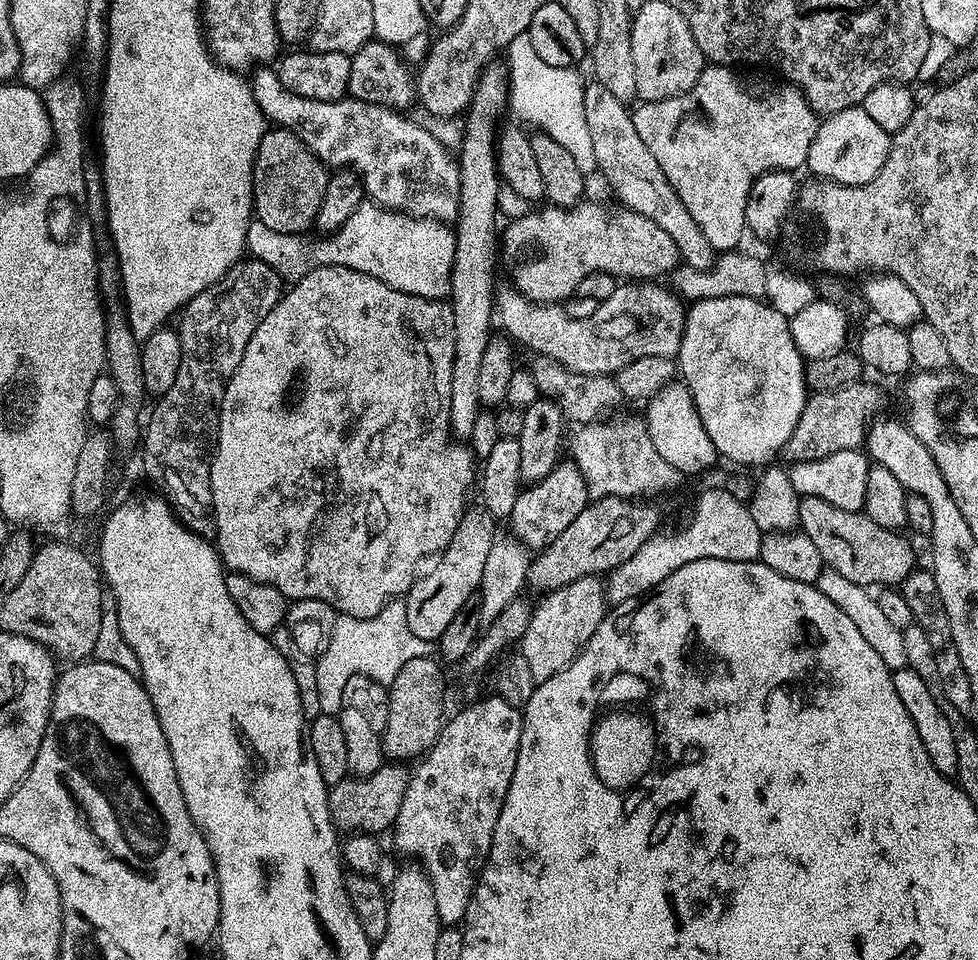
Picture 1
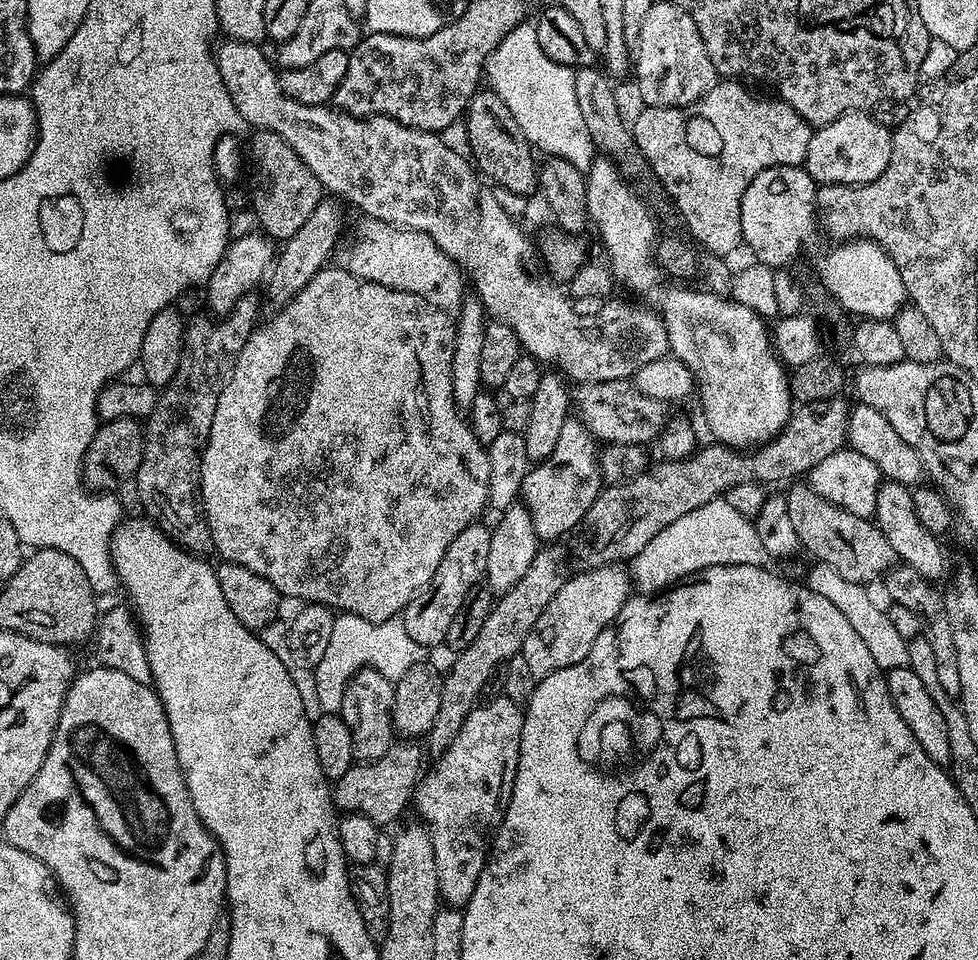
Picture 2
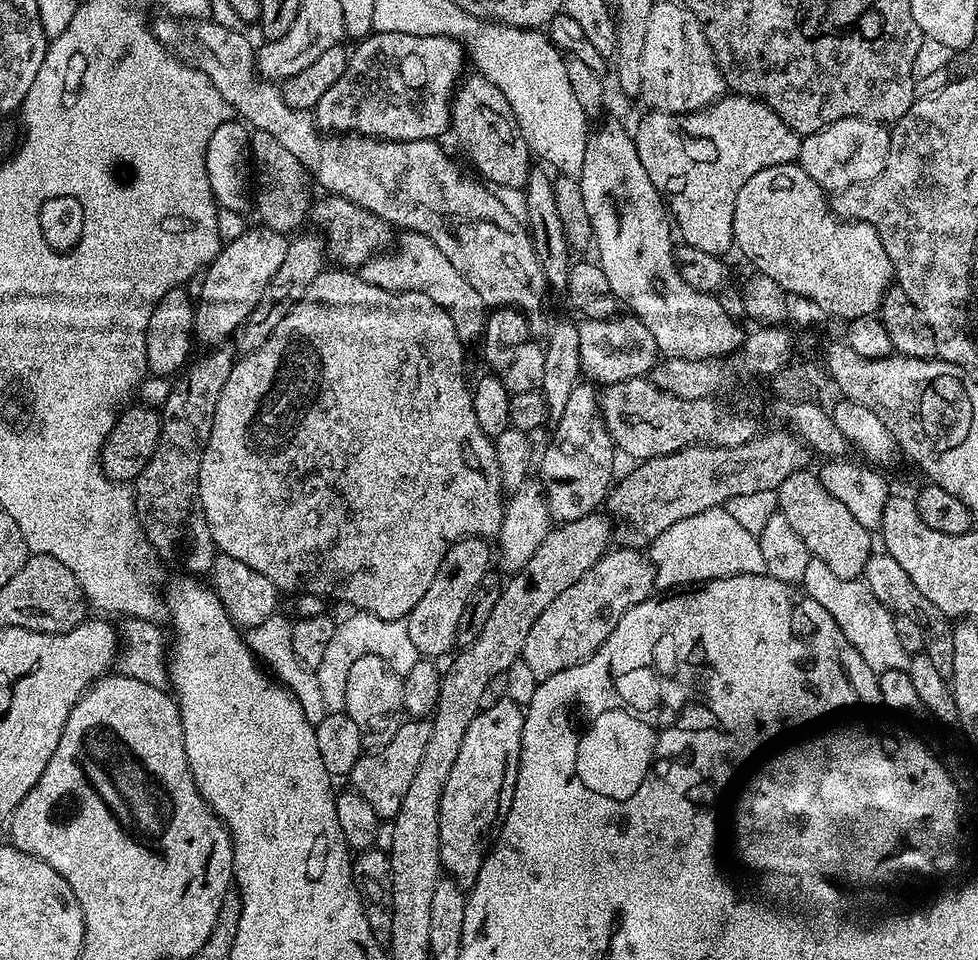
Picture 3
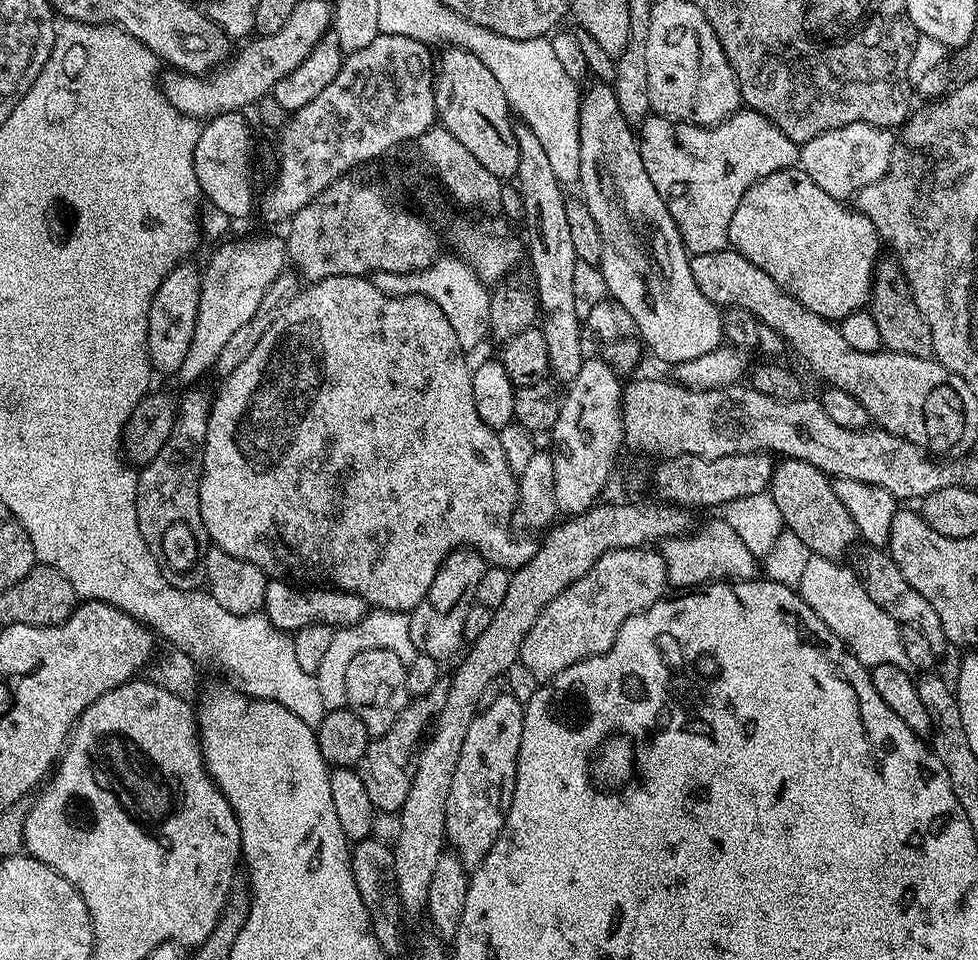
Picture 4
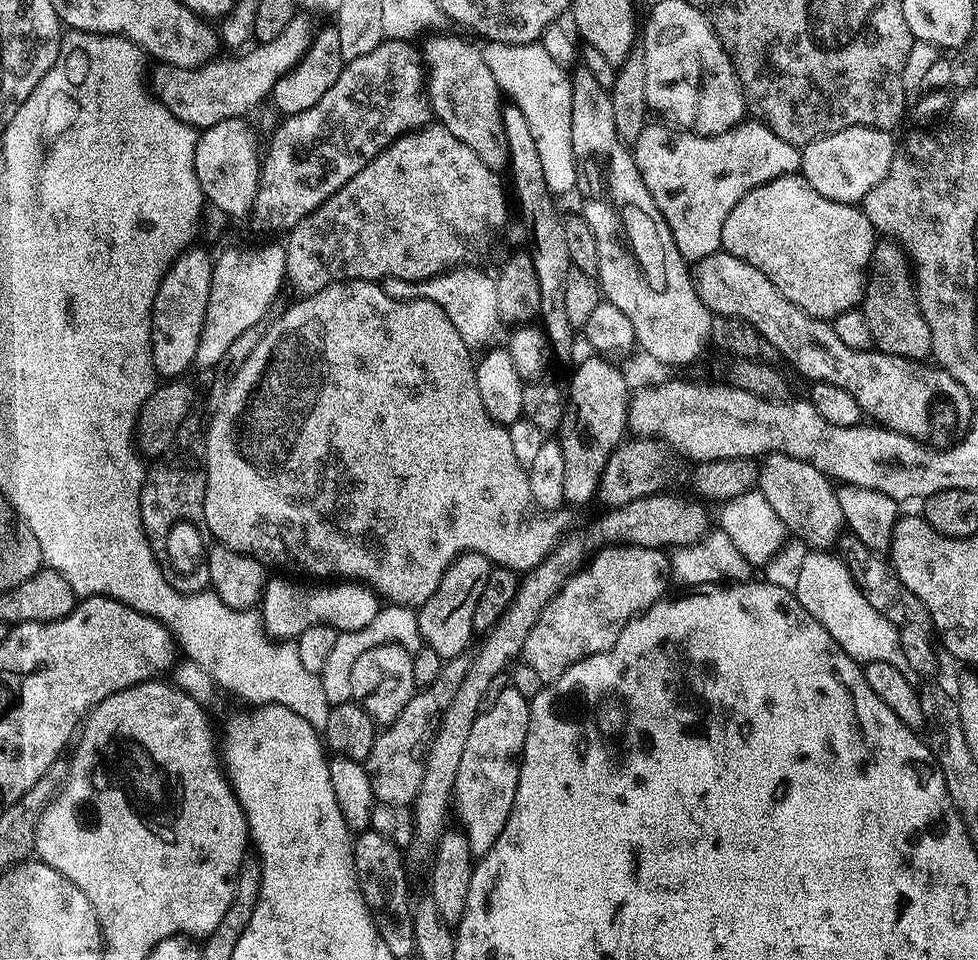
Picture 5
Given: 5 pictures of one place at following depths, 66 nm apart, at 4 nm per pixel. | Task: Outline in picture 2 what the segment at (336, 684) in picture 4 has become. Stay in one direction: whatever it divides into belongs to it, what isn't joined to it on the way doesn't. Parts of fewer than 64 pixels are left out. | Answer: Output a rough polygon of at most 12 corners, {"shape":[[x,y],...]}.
{"shape":[[337,615],[314,666],[321,713],[358,670],[395,682],[425,663],[403,619]]}

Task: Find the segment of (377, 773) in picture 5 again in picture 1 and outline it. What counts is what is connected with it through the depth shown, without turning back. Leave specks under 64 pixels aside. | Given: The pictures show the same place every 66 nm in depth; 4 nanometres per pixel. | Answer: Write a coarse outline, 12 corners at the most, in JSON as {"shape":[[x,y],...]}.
{"shape":[[409,775],[345,778],[328,789],[333,824],[344,834],[387,833]]}

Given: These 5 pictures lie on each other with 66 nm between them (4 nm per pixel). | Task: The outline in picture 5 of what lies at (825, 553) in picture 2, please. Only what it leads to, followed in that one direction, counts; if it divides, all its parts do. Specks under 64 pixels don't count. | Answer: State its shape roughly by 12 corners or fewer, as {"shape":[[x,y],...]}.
{"shape":[[769,452],[758,491],[809,549],[845,527],[833,481]]}

